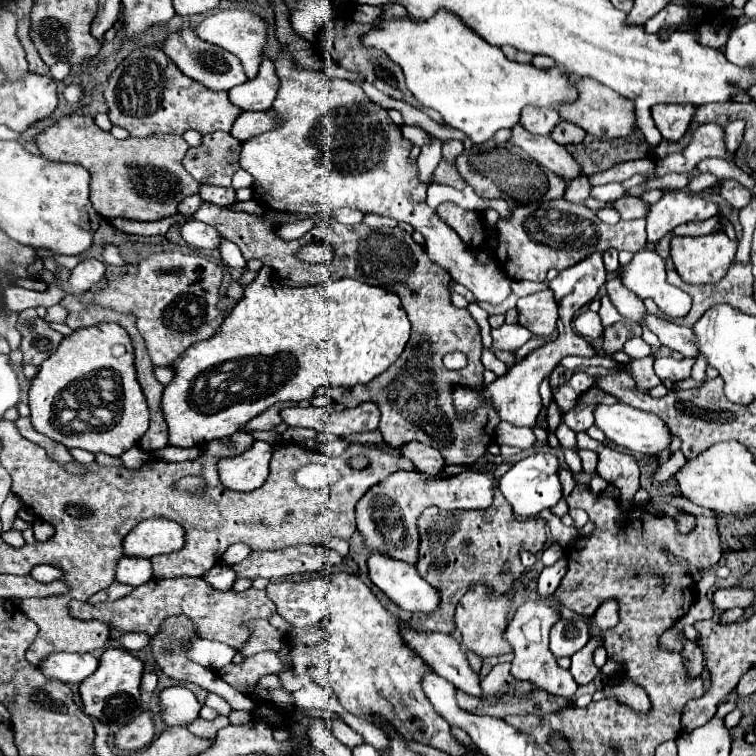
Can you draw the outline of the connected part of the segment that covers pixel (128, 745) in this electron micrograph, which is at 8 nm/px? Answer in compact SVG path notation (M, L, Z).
M141 713L127 727L115 733L115 745L121 751L137 751L147 747L153 741L153 735L155 735L155 727L151 715Z

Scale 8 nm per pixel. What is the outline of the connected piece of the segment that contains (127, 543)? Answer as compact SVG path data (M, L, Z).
M151 517L141 521L123 541L125 553L135 557L153 557L161 553L173 553L183 549L185 531L183 527L167 517Z

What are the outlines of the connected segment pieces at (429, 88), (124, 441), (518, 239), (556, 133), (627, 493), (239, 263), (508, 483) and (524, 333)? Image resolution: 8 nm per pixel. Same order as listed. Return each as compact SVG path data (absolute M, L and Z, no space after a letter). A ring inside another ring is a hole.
M439 11L435 17L431 17L429 21L423 21L423 23L413 23L409 17L401 19L401 21L397 21L397 19L385 21L381 17L375 23L377 23L377 29L369 31L363 37L363 43L367 47L383 49L385 53L389 53L389 59L395 61L403 69L407 87L415 95L415 99L419 103L423 103L425 107L435 109L441 115L445 125L463 131L473 143L485 143L499 129L513 129L519 123L523 107L527 107L527 105L555 109L557 105L573 103L579 97L579 91L575 89L573 81L563 71L563 67L555 65L551 69L539 69L533 63L511 61L503 55L503 51L499 47L487 45L487 41L483 41L479 35L471 33L471 29L467 29L467 25L463 25L449 11Z
M103 323L95 327L85 327L73 331L69 337L65 337L57 351L45 359L39 367L39 373L31 381L29 389L29 409L31 409L31 423L33 427L51 437L57 443L63 443L65 447L81 447L91 453L107 453L119 457L127 449L139 443L139 439L147 433L149 429L149 407L143 395L143 389L137 381L135 365L133 365L133 345L131 339L127 337L127 331L121 325L115 323ZM117 345L123 345L127 351L125 353L115 353L113 349ZM83 379L93 381L93 397L97 401L83 401L87 407L107 407L115 411L113 425L107 431L85 431L85 433L63 433L53 427L53 411L55 411L55 401L59 399L59 393L63 389L71 391L77 395L77 399L83 399Z
M565 199L541 201L535 205L515 207L513 217L501 219L495 227L499 231L499 247L497 259L503 271L511 279L527 279L527 281L545 281L545 275L551 267L567 269L593 253L603 253L607 249L631 251L637 253L645 247L647 231L643 219L619 221L617 225L605 225L599 221L597 213L587 209L583 203L569 203Z
M559 121L559 125L555 125L553 133L551 133L551 139L559 145L579 145L583 143L587 137L587 133L583 129L579 129L577 125L571 125L567 121Z
M579 431L577 435L577 447L591 449L599 453L597 473L613 483L621 492L623 498L632 498L640 487L640 471L637 461L631 455L619 453L611 447L603 447L601 443L593 441L585 431Z
M223 241L223 245L221 245L221 257L223 257L223 261L229 267L235 267L235 269L243 269L247 265L247 261L243 259L239 247L235 243L231 243L231 241Z
M535 453L535 455L525 457L523 461L515 463L511 467L511 471L505 473L499 479L499 489L501 489L503 497L511 503L515 513L535 515L535 513L541 513L543 509L551 509L563 497L557 471L559 471L559 461L557 461L555 455L551 455L551 453ZM543 459L551 459L551 467Z
M503 323L501 327L491 329L491 337L493 337L493 345L495 345L497 349L515 353L517 349L521 349L523 343L527 343L527 341L533 337L533 333L531 333L529 329L525 329L523 325Z

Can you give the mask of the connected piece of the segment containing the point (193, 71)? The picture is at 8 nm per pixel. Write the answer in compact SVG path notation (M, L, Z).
M183 29L179 33L173 33L167 37L167 41L161 45L161 49L177 63L177 67L191 79L203 83L205 87L209 89L215 89L215 91L229 91L231 87L235 85L241 85L247 81L247 75L239 63L239 59L231 53L227 53L225 49L221 47L215 47L207 41L201 41L199 37L195 37L193 29Z

